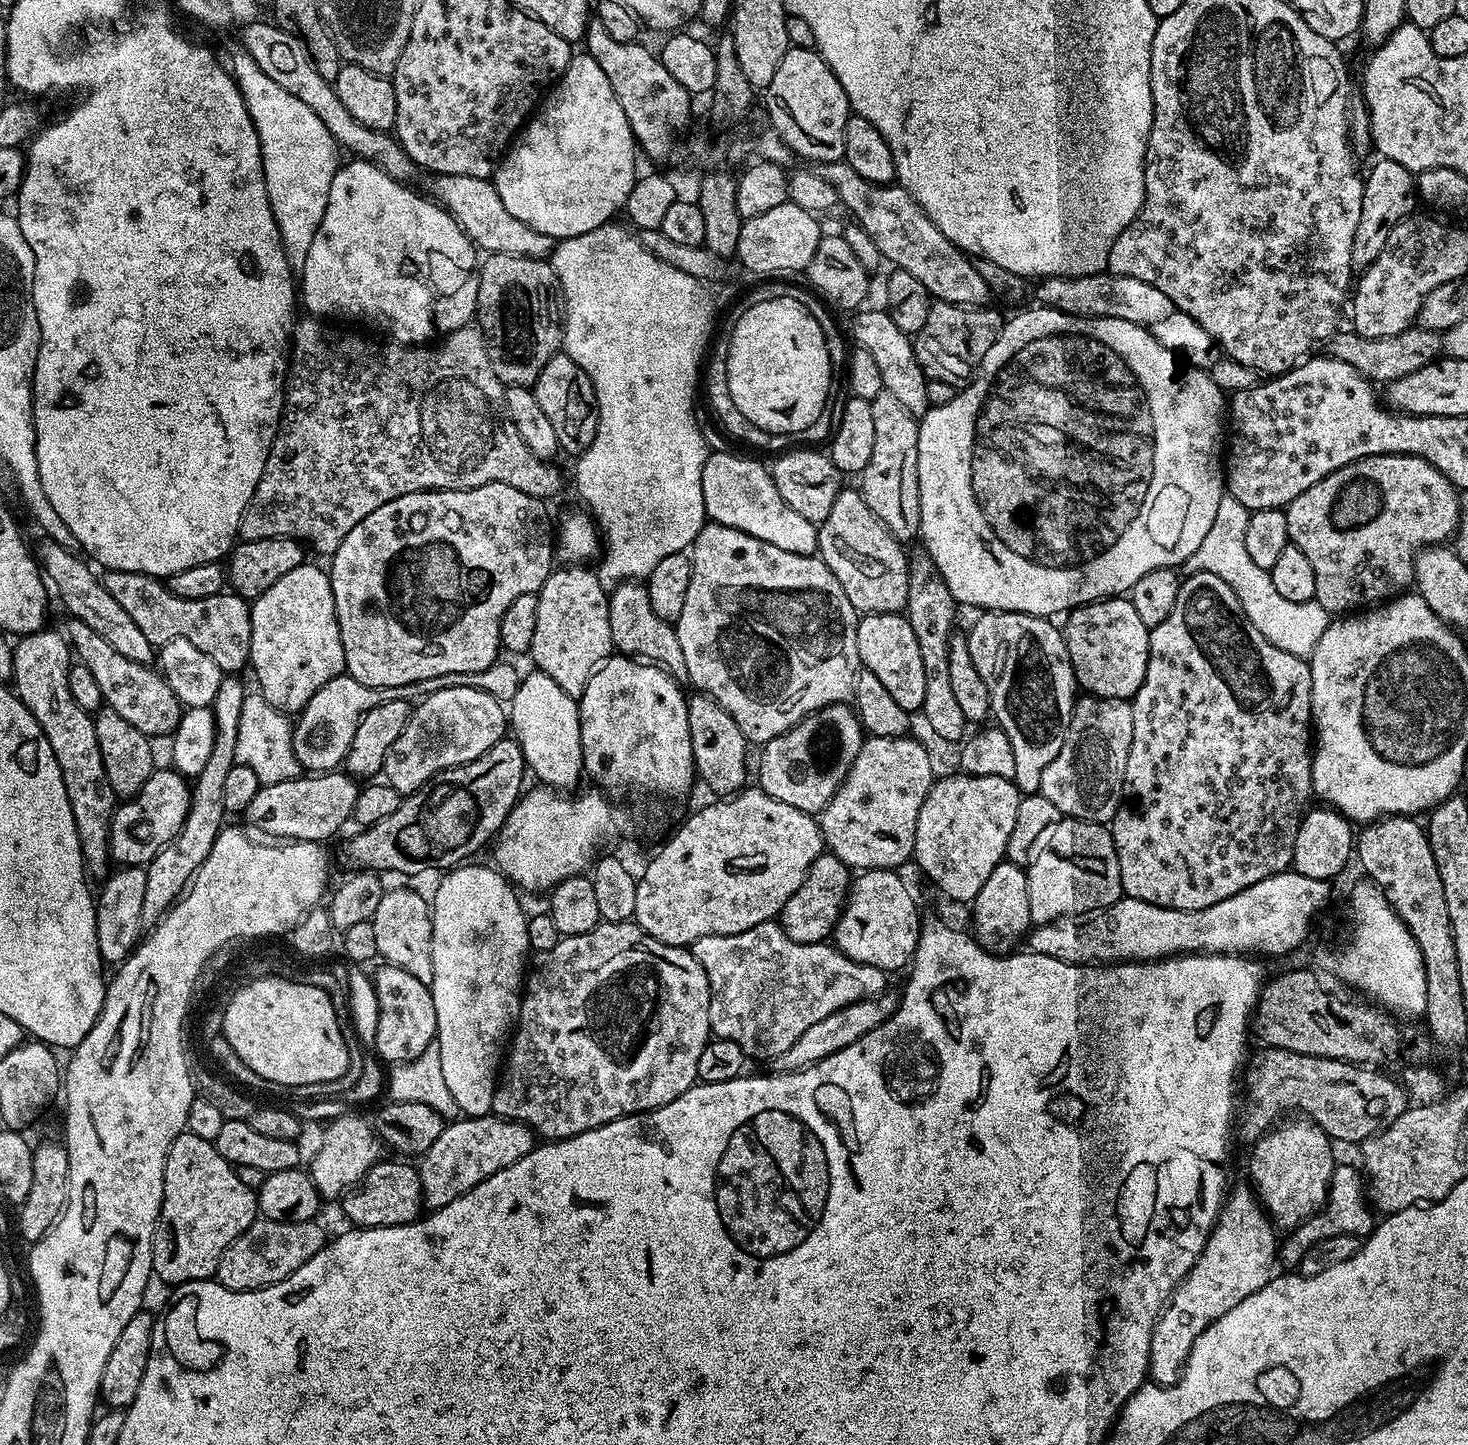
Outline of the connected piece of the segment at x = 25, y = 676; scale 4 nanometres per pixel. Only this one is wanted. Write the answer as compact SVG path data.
M41 630L28 636L19 637L12 649L11 679L16 680L14 691L20 701L34 714L38 726L42 726L42 734L46 734L46 742L50 742L50 750L54 750L54 758L58 758L58 770L62 770L62 782L66 786L66 798L70 798L70 810L74 814L74 826L78 830L78 842L84 855L84 862L89 873L109 871L110 853L108 835L112 825L112 814L116 811L118 797L110 786L110 778L106 778L106 766L102 766L102 754L98 750L98 734L96 721L84 708L74 702L74 694L70 694L68 670L74 663L74 653L69 641L56 632Z

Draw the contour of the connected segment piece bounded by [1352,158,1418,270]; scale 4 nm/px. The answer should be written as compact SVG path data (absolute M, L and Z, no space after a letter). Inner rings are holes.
M1377 159L1373 166L1364 176L1364 193L1362 194L1362 214L1358 214L1358 230L1354 230L1354 250L1352 251L1352 263L1357 269L1365 270L1378 258L1378 254L1386 246L1394 226L1398 226L1403 220L1417 211L1418 205L1418 180L1406 166L1398 166L1398 162Z

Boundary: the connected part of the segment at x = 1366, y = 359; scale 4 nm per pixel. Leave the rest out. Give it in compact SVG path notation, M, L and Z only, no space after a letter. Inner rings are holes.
M1419 326L1382 338L1366 338L1354 330L1347 331L1337 331L1336 335L1327 341L1327 355L1334 360L1346 362L1346 366L1354 366L1356 373L1363 379L1377 385L1380 383L1380 386L1386 386L1398 378L1406 378L1406 374L1414 374L1414 370L1422 370L1427 364L1433 363L1442 352L1441 333Z

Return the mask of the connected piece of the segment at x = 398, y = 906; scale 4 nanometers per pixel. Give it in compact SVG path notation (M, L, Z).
M389 887L384 893L378 910L372 915L374 939L378 942L381 961L414 974L418 982L431 985L434 962L432 961L432 910L426 896L412 888Z

